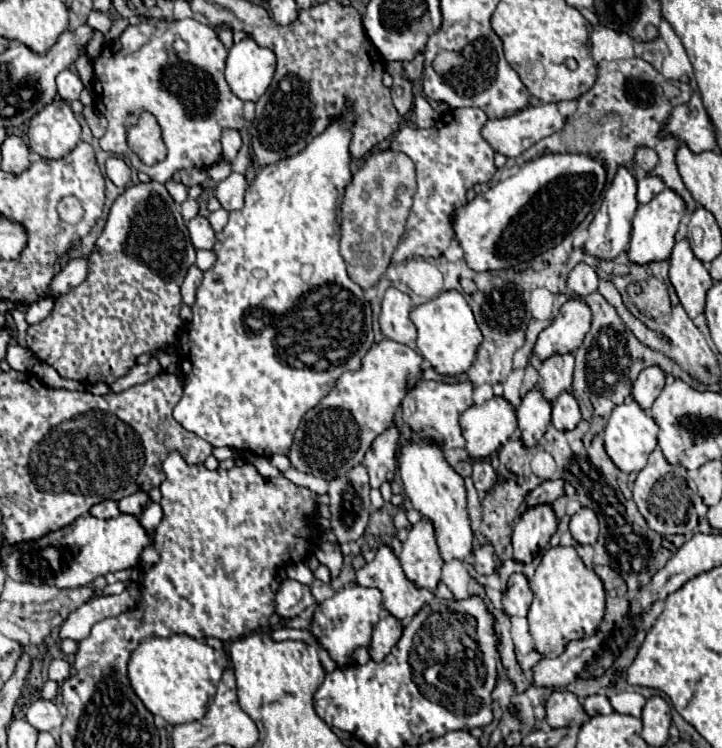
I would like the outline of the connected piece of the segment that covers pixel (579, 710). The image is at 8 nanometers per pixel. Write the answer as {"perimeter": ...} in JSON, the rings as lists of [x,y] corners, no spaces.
{"perimeter":[[[553,690],[545,702],[547,724],[551,728],[571,728],[581,726],[585,720],[585,710],[579,704],[577,696],[569,690]]]}

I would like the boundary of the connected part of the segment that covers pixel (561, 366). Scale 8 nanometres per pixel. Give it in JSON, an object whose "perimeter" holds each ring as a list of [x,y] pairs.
{"perimeter":[[[553,354],[547,358],[541,368],[541,386],[543,394],[549,402],[553,402],[561,392],[571,390],[571,380],[573,380],[573,354]]]}

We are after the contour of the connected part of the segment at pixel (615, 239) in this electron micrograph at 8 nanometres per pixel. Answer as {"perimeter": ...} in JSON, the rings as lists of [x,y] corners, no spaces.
{"perimeter":[[[619,166],[611,186],[605,192],[601,208],[597,210],[593,222],[589,224],[589,238],[585,242],[585,252],[593,254],[593,256],[599,256],[599,258],[605,258],[605,260],[617,258],[629,244],[631,220],[635,216],[637,206],[639,206],[637,204],[637,180],[635,180],[635,176],[627,168]]]}

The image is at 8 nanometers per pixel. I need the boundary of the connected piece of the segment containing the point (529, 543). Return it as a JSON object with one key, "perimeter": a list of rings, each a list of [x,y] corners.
{"perimeter":[[[551,504],[525,508],[513,526],[513,558],[519,562],[531,562],[537,552],[547,548],[555,532],[557,516]]]}

